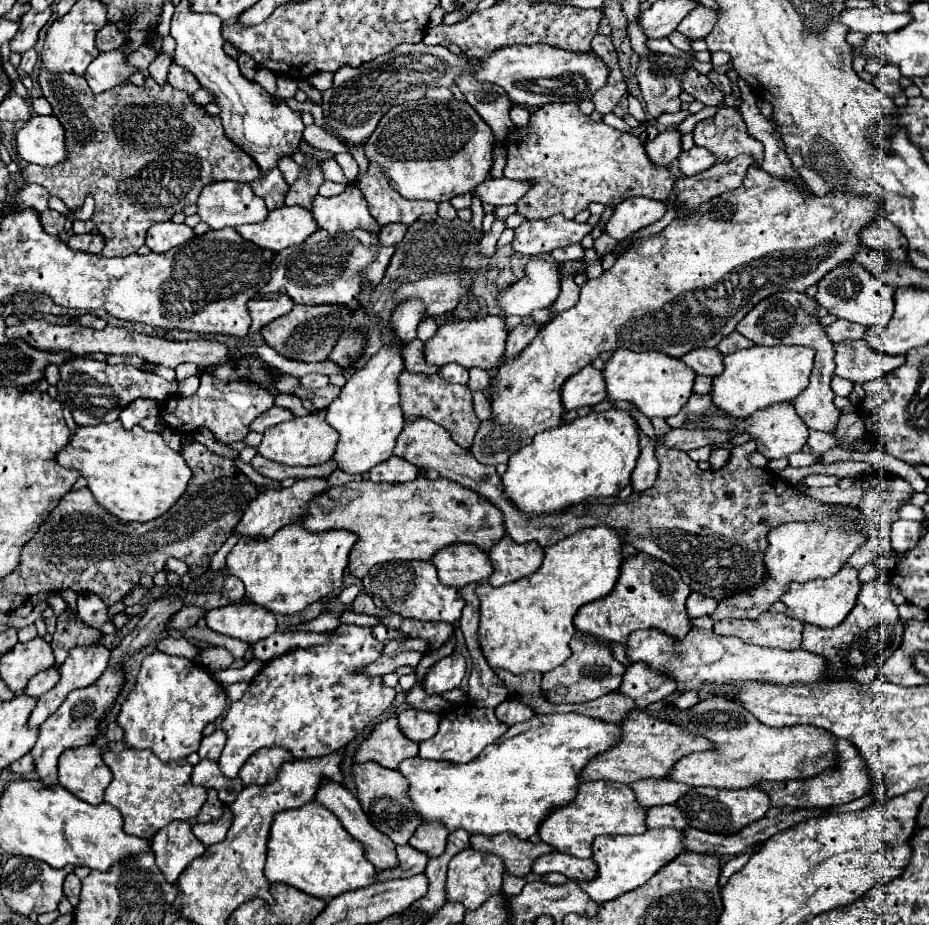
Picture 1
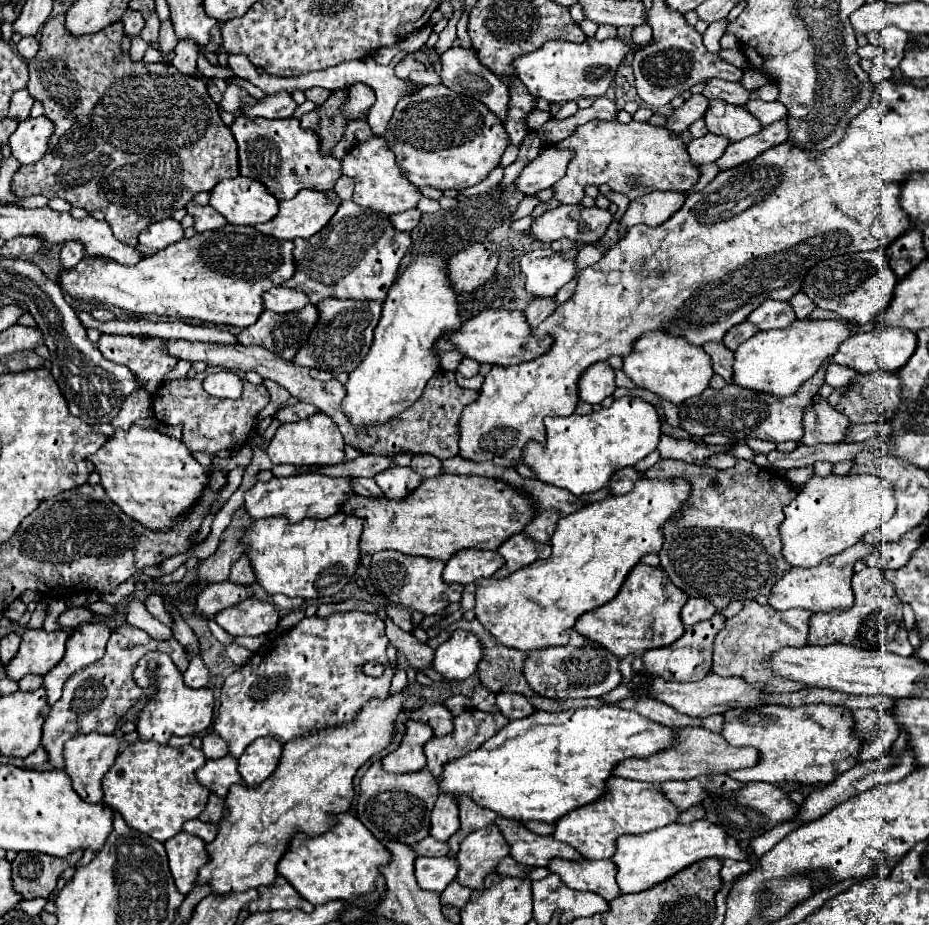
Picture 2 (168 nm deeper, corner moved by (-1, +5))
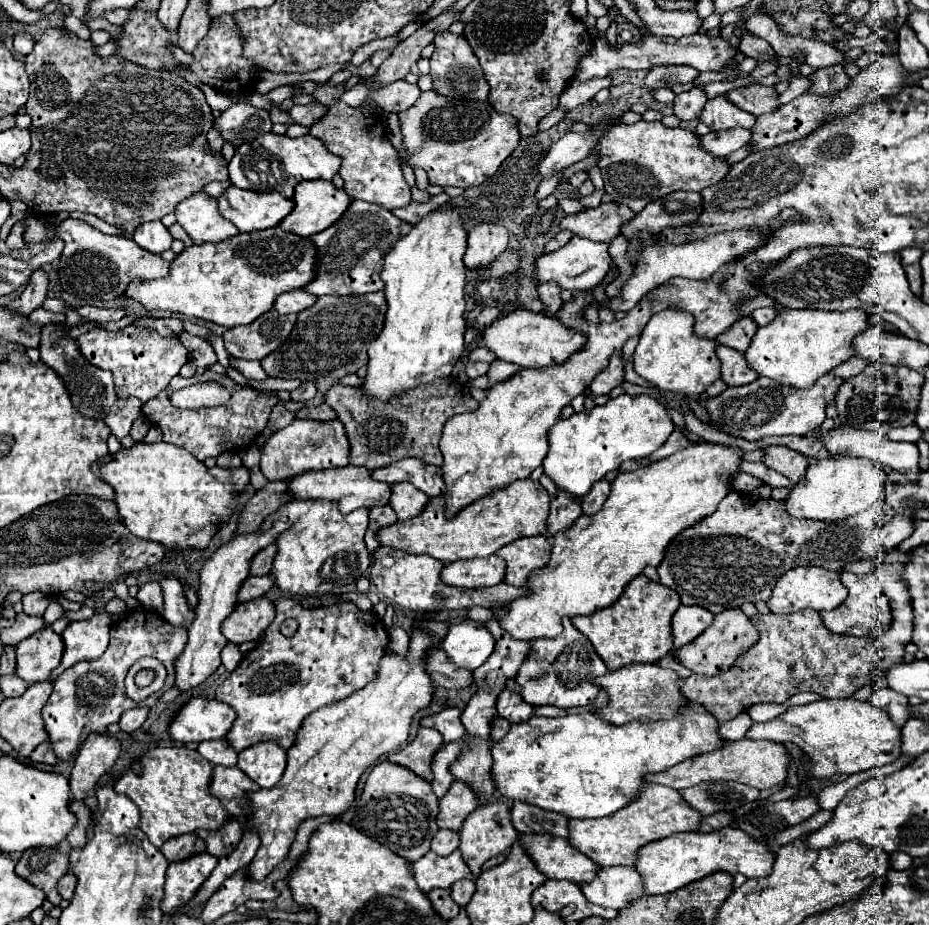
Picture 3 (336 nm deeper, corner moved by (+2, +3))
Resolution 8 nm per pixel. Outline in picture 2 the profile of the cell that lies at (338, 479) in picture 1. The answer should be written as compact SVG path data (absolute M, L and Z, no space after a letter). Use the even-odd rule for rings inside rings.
M350 478L352 488L362 496L380 496L380 486L374 482L374 478Z

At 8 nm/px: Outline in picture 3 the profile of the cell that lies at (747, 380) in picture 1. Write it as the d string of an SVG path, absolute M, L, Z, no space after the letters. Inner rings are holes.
M781 310L773 322L759 328L749 350L749 366L759 374L795 388L811 388L817 378L851 358L853 338L871 328L871 316L863 310Z

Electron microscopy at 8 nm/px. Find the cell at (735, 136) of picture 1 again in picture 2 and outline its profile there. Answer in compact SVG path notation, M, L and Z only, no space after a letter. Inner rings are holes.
M724 100L710 102L704 122L708 132L726 136L732 142L738 142L746 136L754 136L762 130L760 122L744 106L734 106Z

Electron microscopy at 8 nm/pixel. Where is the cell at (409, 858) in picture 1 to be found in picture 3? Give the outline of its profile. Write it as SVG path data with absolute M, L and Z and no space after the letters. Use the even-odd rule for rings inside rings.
M439 830L431 842L431 850L439 856L447 856L459 848L459 834L453 830Z

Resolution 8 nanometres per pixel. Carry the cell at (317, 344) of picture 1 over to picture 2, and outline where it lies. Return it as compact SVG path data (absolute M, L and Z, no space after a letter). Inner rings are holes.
M306 304L302 310L290 314L276 314L264 310L256 324L244 328L238 334L238 342L244 346L264 346L276 356L284 360L292 360L306 344L312 328L318 322L318 308L314 304Z

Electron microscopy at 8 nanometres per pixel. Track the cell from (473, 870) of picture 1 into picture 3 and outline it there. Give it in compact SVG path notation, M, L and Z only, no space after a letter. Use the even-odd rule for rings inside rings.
M489 802L487 806L479 806L475 812L467 816L459 834L461 834L459 850L475 876L481 874L483 862L487 862L491 856L505 852L517 840L517 830L511 826L511 808L505 802Z

